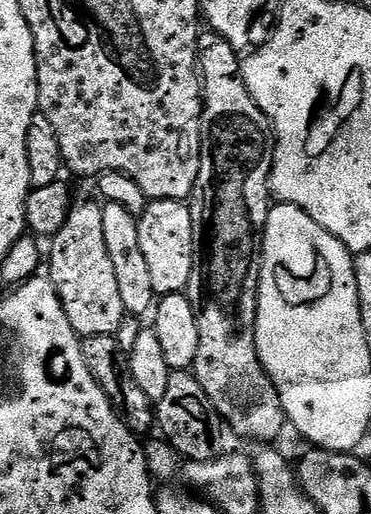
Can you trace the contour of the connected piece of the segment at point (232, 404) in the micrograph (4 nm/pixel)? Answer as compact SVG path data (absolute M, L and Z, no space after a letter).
M203 32L199 35L199 77L203 80L203 120L210 126L203 139L201 168L195 185L199 206L191 206L197 239L197 261L193 268L191 286L196 289L193 301L197 307L201 332L201 344L197 348L193 373L201 388L205 388L205 396L209 396L213 408L229 427L230 433L232 430L243 438L263 442L259 444L271 444L289 426L281 396L259 359L255 335L259 281L263 267L263 230L267 226L273 195L270 185L251 186L251 181L254 180L255 169L259 165L259 174L263 180L270 179L271 163L268 158L273 150L273 131L271 121L265 116L265 112L261 112L245 84L240 51L234 50L229 40L225 40L220 34Z

